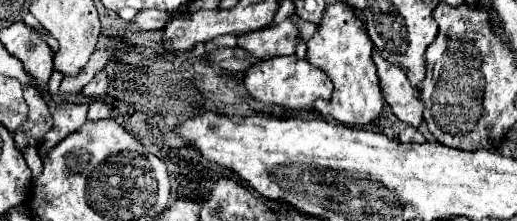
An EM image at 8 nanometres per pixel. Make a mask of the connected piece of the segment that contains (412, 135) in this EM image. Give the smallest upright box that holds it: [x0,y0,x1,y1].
[396,127,426,143]

